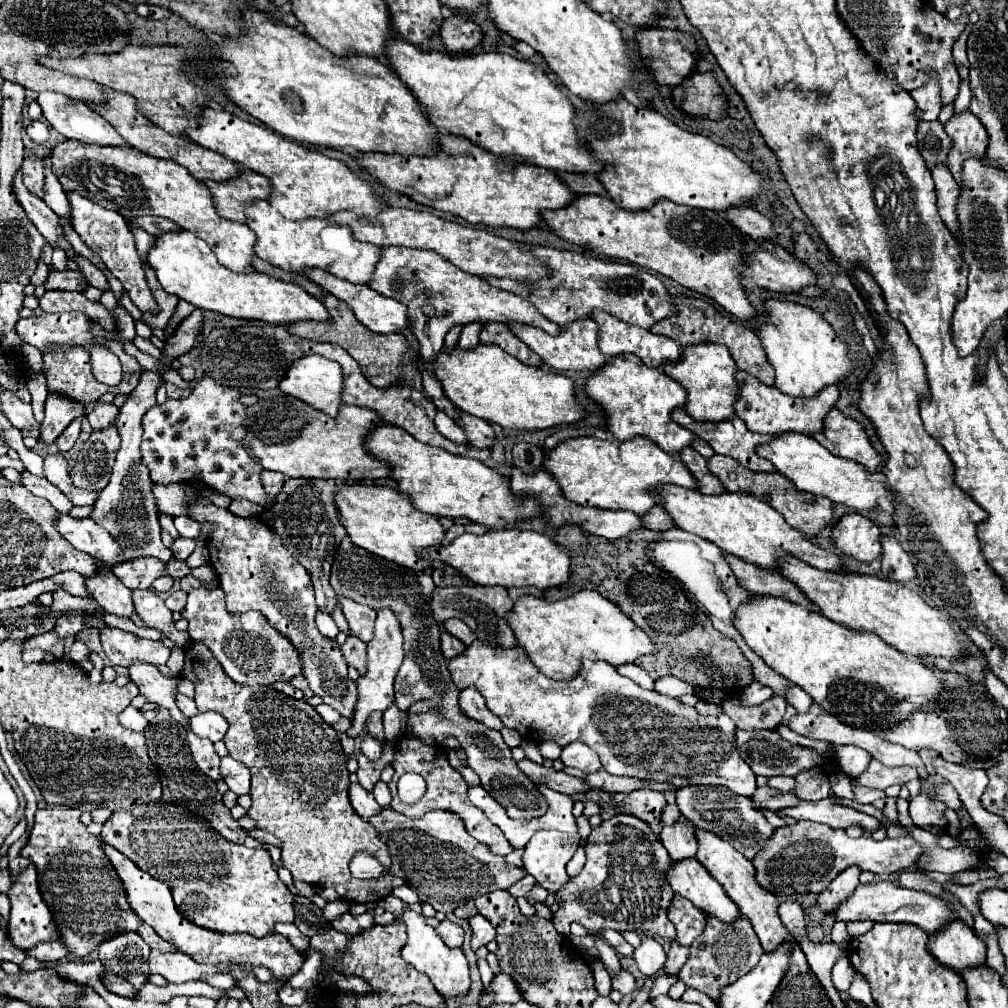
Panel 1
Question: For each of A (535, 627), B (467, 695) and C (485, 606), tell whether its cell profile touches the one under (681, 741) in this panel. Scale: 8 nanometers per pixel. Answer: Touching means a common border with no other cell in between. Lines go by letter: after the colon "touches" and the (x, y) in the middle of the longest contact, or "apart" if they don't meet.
A: touches (562, 679)
B: touches (485, 702)
C: touches (496, 647)

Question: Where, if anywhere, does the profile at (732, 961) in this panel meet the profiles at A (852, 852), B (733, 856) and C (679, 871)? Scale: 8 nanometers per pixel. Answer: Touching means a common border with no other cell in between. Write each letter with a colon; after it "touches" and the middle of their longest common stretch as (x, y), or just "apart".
A: apart
B: touches (754, 931)
C: touches (723, 921)

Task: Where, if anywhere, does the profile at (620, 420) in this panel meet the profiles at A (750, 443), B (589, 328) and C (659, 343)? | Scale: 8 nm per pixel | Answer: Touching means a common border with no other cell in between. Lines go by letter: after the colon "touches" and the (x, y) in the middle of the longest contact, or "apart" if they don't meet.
A: touches (680, 424)
B: touches (601, 367)
C: touches (638, 357)

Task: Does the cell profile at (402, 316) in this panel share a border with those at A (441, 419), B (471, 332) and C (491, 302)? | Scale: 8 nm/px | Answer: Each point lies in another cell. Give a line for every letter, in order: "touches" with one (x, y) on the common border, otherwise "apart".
A: apart
B: apart
C: touches (396, 299)

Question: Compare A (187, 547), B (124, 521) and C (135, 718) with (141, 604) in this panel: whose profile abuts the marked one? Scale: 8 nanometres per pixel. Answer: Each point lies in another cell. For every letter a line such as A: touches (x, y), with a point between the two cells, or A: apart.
A: apart
B: apart
C: apart

